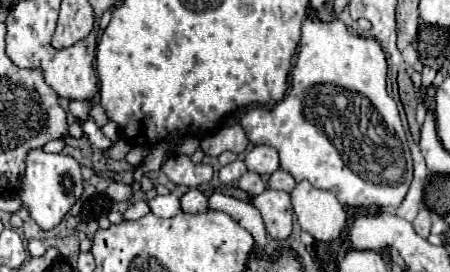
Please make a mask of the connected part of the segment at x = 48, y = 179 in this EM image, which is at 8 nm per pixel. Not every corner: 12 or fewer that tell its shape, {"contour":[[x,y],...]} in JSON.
{"contour":[[30,150],[20,200],[54,230],[82,194],[80,164]]}

